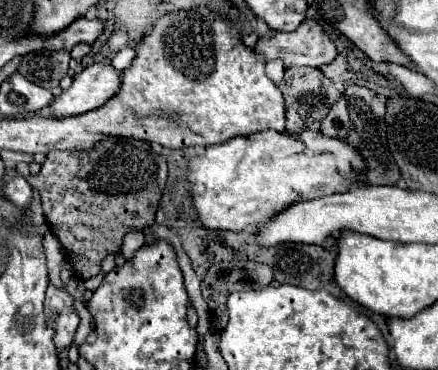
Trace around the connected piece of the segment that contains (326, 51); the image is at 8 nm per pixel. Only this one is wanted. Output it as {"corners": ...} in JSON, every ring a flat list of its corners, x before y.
{"corners":[[305,20,293,32,267,30,267,34,257,40,255,52,265,56,267,62,281,60,285,68,321,68,333,62,333,58,337,56,335,44,327,38,327,34,315,20]]}

